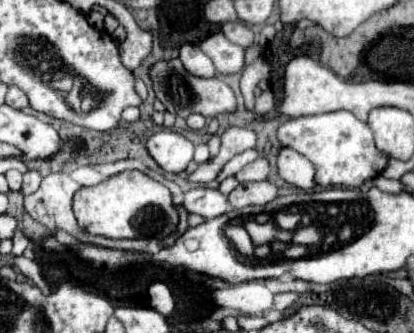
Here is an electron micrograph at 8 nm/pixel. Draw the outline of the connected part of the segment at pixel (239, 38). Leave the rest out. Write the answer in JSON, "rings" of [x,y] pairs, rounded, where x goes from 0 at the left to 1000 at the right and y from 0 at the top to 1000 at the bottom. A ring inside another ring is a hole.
{"rings":[[[548,66],[548,72],[534,78],[534,96],[539,96],[543,114],[553,114],[563,132],[587,138],[587,144],[606,138],[606,132],[611,132],[611,114],[616,114],[611,96],[606,96],[592,72],[582,72],[582,66]]]}

